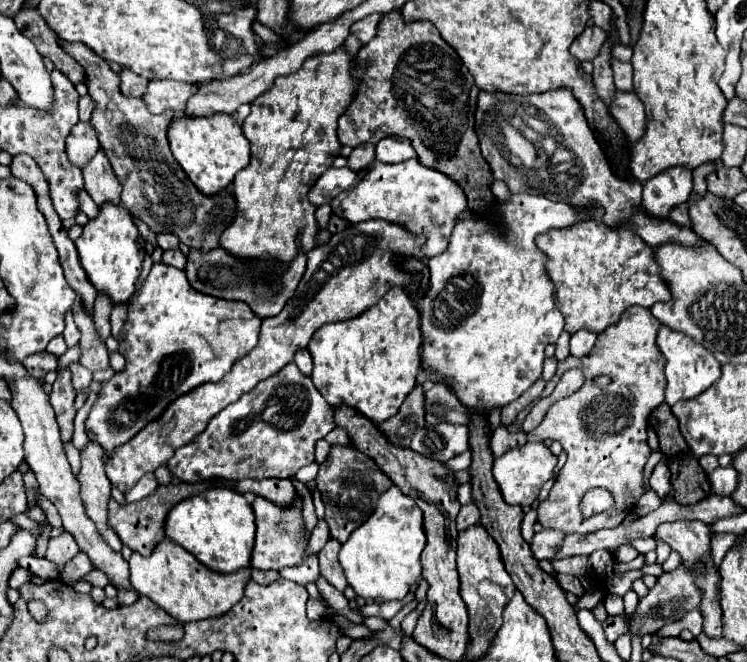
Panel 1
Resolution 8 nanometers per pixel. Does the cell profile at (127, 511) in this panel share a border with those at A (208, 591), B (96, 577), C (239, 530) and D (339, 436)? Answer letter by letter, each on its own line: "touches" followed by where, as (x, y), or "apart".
A: touches (151, 552)
B: apart
C: touches (175, 506)
D: apart

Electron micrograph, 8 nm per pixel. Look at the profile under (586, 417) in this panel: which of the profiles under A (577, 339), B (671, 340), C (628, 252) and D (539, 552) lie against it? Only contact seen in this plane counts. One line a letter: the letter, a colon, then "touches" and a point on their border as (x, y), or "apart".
A: touches (588, 353)
B: touches (663, 364)
C: touches (622, 315)
D: touches (555, 529)

